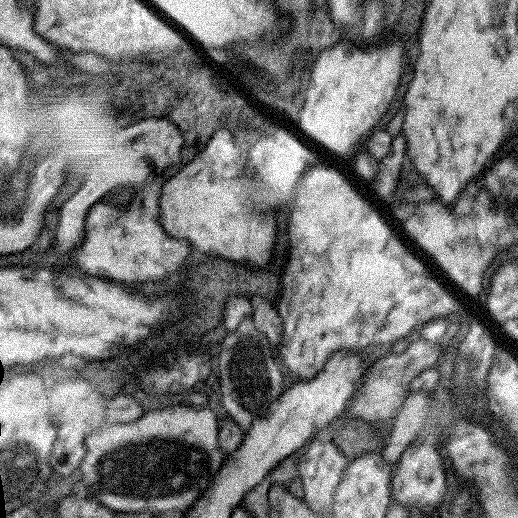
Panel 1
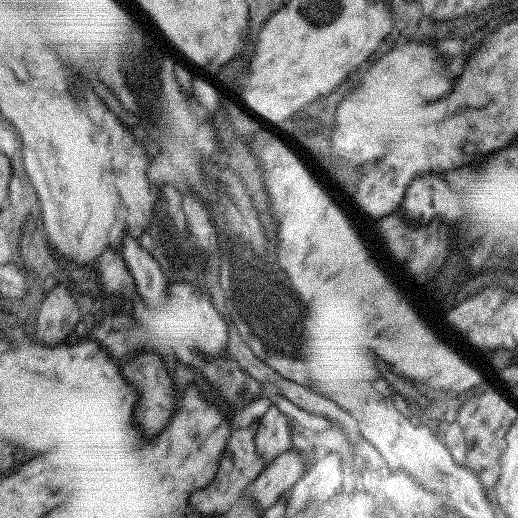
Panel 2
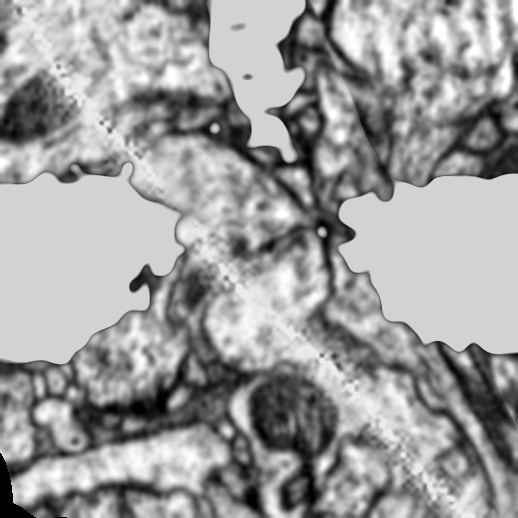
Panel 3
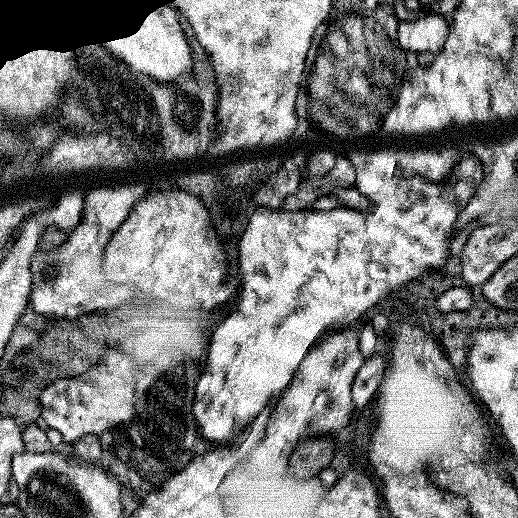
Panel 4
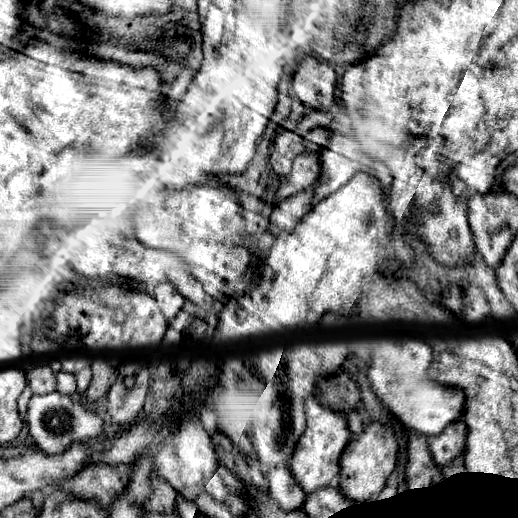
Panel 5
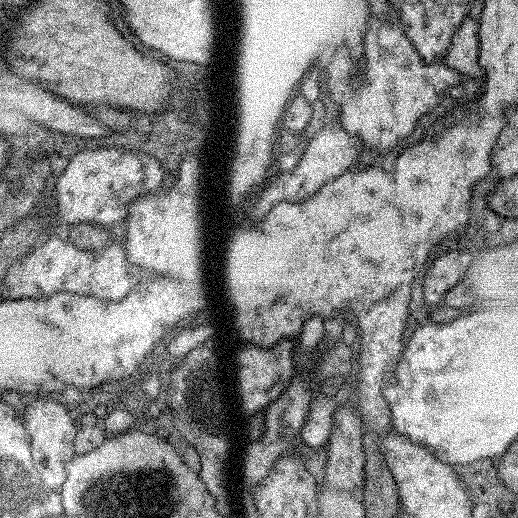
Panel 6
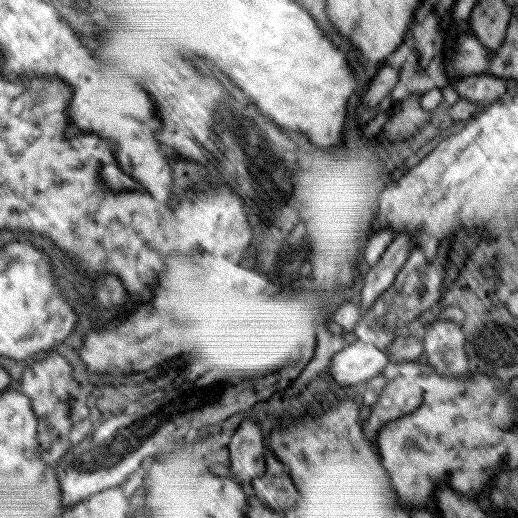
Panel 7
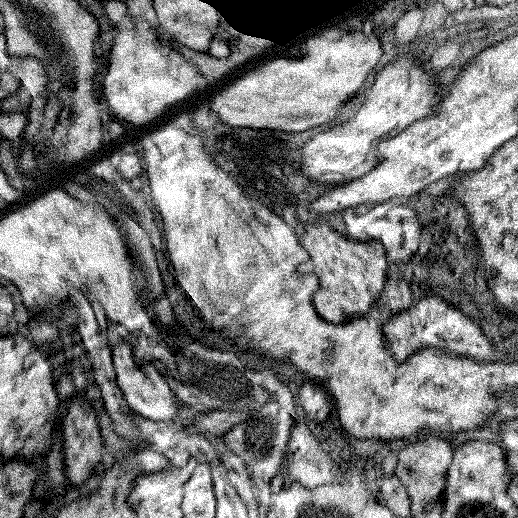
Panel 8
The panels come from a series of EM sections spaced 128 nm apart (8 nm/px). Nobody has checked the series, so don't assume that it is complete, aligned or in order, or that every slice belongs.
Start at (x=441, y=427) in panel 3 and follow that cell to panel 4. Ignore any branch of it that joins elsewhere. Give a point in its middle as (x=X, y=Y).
(x=398, y=457)

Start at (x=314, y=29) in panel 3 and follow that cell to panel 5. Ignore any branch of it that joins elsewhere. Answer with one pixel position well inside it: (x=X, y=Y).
(x=314, y=85)

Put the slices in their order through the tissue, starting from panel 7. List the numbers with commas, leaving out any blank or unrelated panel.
7, 2, 8, 6, 1, 4, 5, 3

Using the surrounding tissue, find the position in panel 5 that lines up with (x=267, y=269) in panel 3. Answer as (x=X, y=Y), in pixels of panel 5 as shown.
(x=253, y=323)

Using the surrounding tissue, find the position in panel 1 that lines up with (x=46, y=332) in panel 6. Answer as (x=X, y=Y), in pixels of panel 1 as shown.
(x=92, y=302)

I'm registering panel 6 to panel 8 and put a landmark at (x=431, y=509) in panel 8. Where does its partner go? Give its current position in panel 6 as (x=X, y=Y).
(x=52, y=464)

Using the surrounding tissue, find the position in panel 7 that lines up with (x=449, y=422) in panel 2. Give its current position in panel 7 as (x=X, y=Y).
(x=94, y=409)

